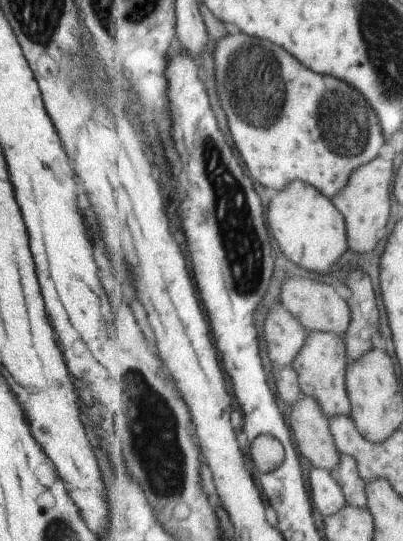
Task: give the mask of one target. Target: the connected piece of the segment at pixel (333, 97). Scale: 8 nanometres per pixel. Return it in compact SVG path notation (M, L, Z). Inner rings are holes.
M230 33L223 37L215 47L213 59L220 101L230 123L228 130L249 174L262 186L281 192L294 181L304 181L333 199L345 190L360 166L378 157L386 141L378 112L350 83L332 75L318 75L304 67L284 47L246 33Z

